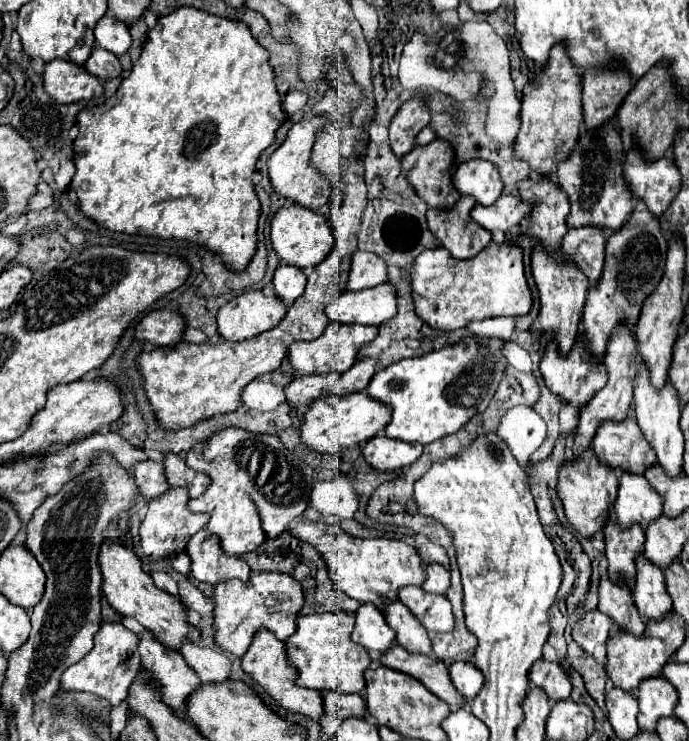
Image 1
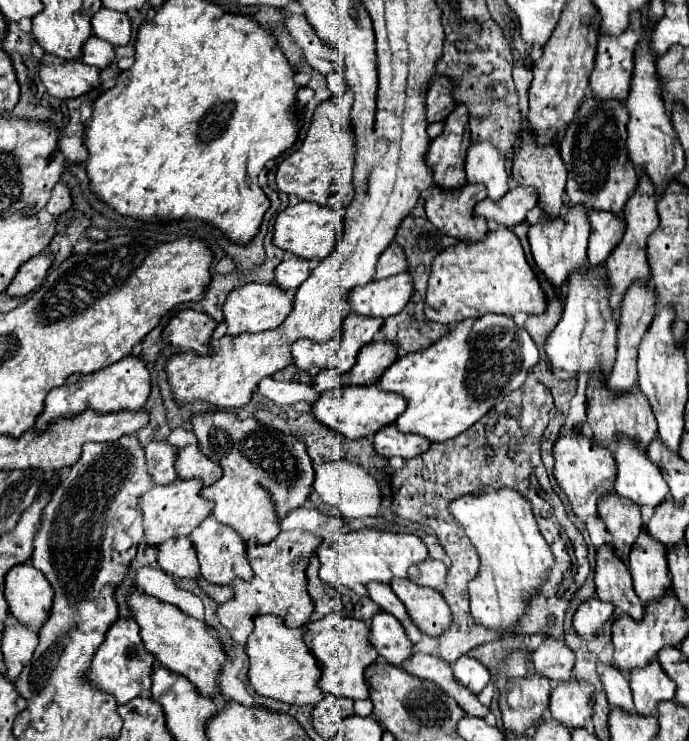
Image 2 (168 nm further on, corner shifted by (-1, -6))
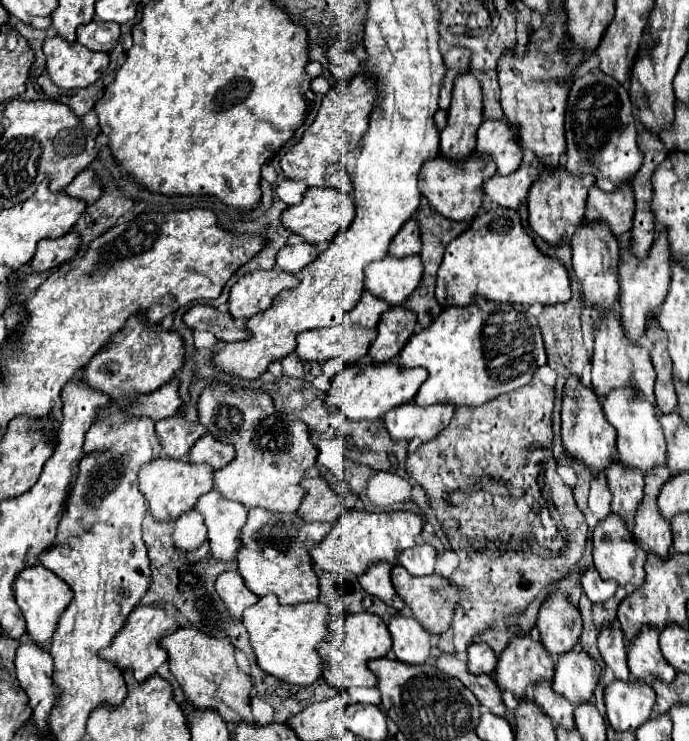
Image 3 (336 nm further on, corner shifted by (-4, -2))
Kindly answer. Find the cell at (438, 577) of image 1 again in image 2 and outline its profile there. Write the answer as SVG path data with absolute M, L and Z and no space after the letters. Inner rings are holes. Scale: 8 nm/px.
M425 559L425 563L409 567L407 579L415 581L417 585L425 585L425 587L443 591L445 589L445 575L447 575L447 567L441 561Z

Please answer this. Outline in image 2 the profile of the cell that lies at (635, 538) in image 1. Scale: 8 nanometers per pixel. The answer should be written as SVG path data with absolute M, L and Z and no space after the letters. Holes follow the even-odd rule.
M609 491L601 497L599 505L599 517L605 521L607 531L613 537L613 547L621 559L627 559L633 541L643 529L639 507L625 497L619 497L615 491Z

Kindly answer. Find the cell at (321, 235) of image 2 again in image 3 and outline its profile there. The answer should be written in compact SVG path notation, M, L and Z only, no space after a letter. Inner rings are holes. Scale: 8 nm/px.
M310 187L300 203L288 207L282 213L282 225L288 231L300 235L310 245L324 245L330 243L338 235L338 231L348 227L352 223L352 217L354 217L354 201L348 195L342 195L332 187L330 189Z

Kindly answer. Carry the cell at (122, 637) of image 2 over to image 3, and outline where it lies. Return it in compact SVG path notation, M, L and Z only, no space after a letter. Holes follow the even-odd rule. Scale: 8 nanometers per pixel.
M138 605L126 619L122 631L116 635L116 639L110 643L110 647L104 649L104 657L116 665L122 673L124 671L132 671L134 673L134 679L138 683L146 681L150 675L156 673L156 669L168 661L168 655L164 649L158 647L160 639L174 633L178 629L178 623L166 615L162 609L156 609L156 607L142 607Z

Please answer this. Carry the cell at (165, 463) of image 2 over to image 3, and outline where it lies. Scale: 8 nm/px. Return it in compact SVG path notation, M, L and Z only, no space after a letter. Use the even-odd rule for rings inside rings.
M168 417L156 423L158 443L162 447L162 455L168 459L184 459L202 435L204 427L198 421L190 423L184 417Z

